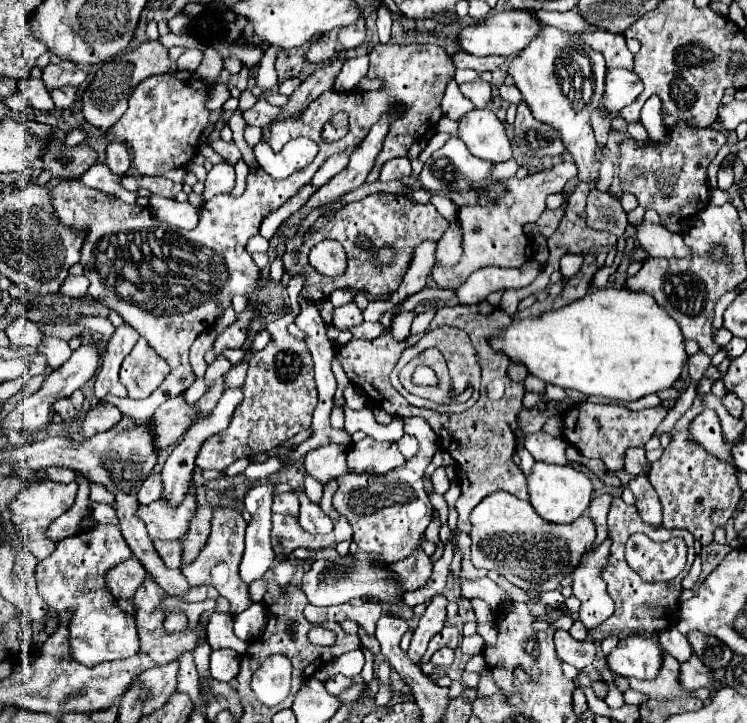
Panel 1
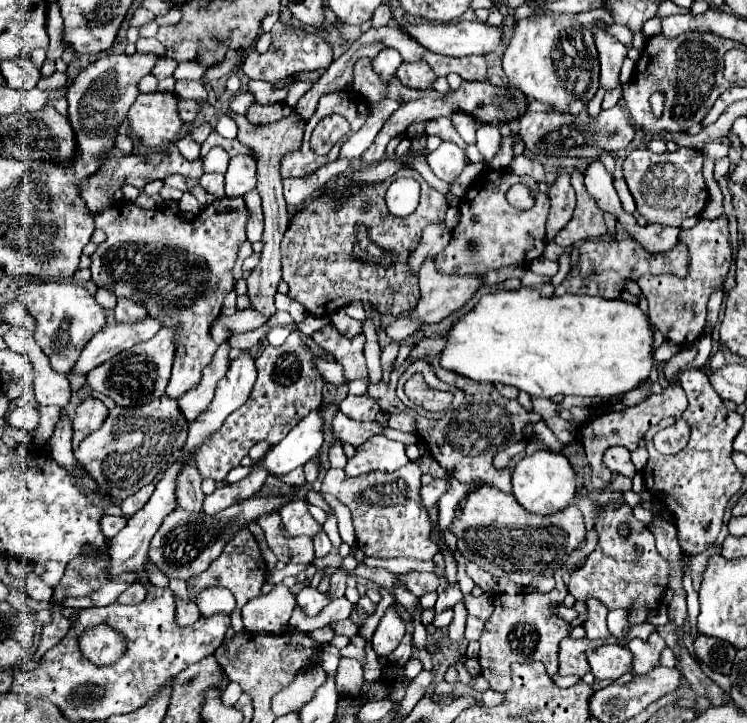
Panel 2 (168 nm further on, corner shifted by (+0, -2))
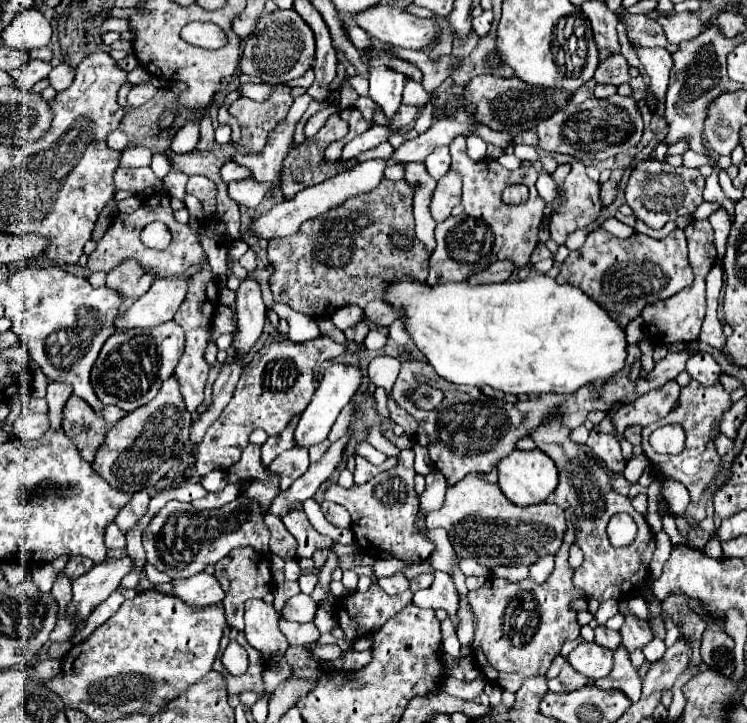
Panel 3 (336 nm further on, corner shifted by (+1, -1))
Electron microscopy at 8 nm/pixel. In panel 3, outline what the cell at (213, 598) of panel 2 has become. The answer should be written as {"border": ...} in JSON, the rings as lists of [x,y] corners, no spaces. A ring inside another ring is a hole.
{"border":[[[205,571],[193,575],[191,579],[173,581],[173,589],[175,589],[175,597],[185,601],[193,609],[217,605],[225,599],[225,591],[221,589],[219,581]]]}

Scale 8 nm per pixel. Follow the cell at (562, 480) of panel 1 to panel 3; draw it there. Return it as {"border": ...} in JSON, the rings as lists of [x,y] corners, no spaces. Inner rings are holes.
{"border":[[[515,449],[513,455],[503,457],[499,461],[499,487],[505,493],[505,497],[511,503],[515,503],[515,505],[527,507],[527,505],[545,503],[555,493],[557,485],[559,485],[557,465],[541,449],[533,449],[533,451],[519,451],[519,449]]]}

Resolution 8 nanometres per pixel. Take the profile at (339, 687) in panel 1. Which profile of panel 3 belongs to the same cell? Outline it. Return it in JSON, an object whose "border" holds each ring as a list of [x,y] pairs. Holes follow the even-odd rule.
{"border":[[[309,645],[311,653],[315,655],[315,659],[331,659],[331,661],[337,661],[341,659],[345,653],[341,653],[341,647],[339,645]]]}

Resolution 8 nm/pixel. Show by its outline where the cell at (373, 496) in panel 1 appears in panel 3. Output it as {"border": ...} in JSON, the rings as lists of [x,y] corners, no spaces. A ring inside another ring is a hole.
{"border":[[[401,455],[399,463],[393,469],[379,473],[363,485],[353,485],[351,489],[345,489],[337,483],[331,483],[325,491],[325,499],[341,503],[351,513],[351,529],[355,533],[357,545],[363,553],[375,559],[397,557],[405,563],[423,563],[433,551],[433,543],[425,541],[425,537],[421,537],[421,533],[417,533],[413,527],[419,511],[419,499],[415,495],[413,455]]]}

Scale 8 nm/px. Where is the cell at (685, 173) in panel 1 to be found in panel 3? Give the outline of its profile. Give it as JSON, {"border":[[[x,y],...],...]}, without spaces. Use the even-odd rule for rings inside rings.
{"border":[[[643,159],[629,175],[625,201],[637,219],[645,221],[653,229],[661,229],[667,221],[675,221],[679,215],[691,215],[703,203],[703,185],[705,177],[699,173],[699,169],[689,169],[685,165],[671,167],[665,161]]]}

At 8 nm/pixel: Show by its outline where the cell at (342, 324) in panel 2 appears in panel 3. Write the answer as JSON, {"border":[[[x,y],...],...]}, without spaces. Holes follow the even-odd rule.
{"border":[[[361,321],[359,325],[355,325],[355,327],[347,329],[347,331],[345,331],[345,337],[347,337],[349,341],[355,341],[355,343],[363,343],[363,339],[365,339],[367,331],[369,331],[367,323],[365,323],[365,321]]]}

